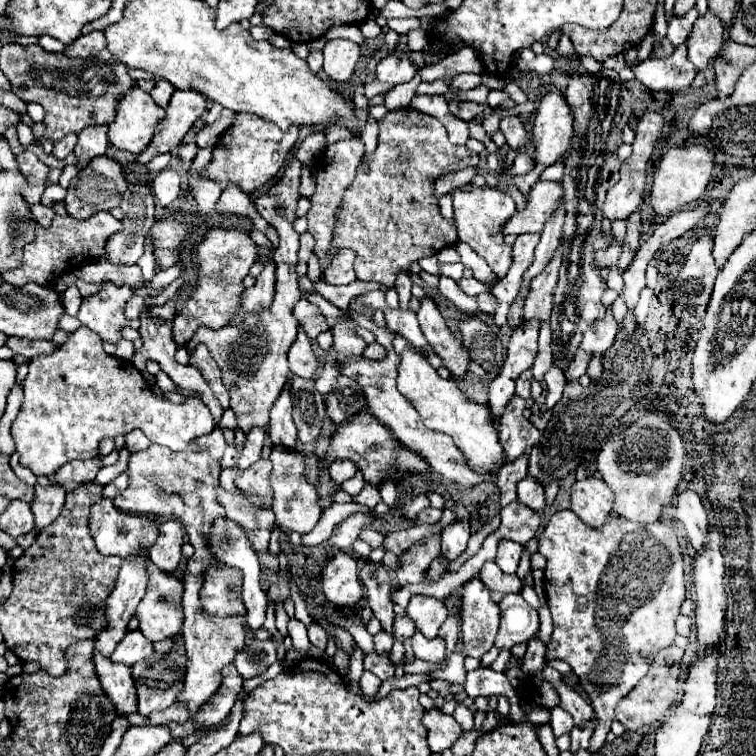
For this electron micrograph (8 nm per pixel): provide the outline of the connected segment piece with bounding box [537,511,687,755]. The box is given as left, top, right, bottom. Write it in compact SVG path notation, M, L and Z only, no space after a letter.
M557 511L547 527L539 533L537 537L539 541L539 553L547 559L547 567L545 567L545 581L543 581L543 587L545 587L545 593L547 593L547 605L551 609L551 615L553 615L553 635L551 635L551 641L547 643L547 653L545 653L545 659L549 657L557 657L557 659L563 659L571 665L571 669L577 673L579 681L583 683L583 687L589 687L589 699L591 699L591 705L595 709L595 717L597 717L597 725L595 725L595 733L591 737L591 743L589 743L589 753L595 755L603 745L605 745L605 737L611 729L611 721L615 719L615 705L639 683L639 679L645 677L645 673L649 671L649 663L651 659L655 657L655 653L659 649L665 649L665 647L671 647L673 645L673 639L677 635L675 631L675 619L679 615L679 607L681 603L685 601L685 569L683 569L683 553L681 553L681 547L679 547L679 541L677 541L677 535L665 527L663 523L653 523L653 525L637 525L637 523L631 523L623 517L609 517L605 521L603 527L599 529L593 529L593 527L587 527L573 511Z

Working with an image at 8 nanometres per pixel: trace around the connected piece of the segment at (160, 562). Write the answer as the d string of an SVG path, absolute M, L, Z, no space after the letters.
M177 521L159 523L159 537L155 545L149 549L151 561L163 573L175 573L181 561L181 547L183 547L183 527Z

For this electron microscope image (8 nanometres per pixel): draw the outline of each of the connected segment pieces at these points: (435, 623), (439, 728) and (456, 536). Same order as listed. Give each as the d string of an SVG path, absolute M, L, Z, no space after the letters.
M413 595L407 605L407 615L415 621L417 629L427 639L435 639L439 635L439 627L447 619L447 607L441 599L429 595Z
M439 709L425 711L423 725L429 731L429 749L433 753L441 753L443 749L449 749L463 733L461 725L453 719L453 715L445 715Z
M459 519L459 521L449 523L447 527L443 527L443 531L441 531L441 539L443 539L441 541L441 553L449 561L457 559L465 551L467 541L471 537L471 529L469 527L471 525L469 525L467 519Z

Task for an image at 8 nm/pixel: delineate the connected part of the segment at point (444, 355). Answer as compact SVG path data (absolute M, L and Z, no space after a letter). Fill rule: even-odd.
M429 297L419 299L417 319L419 319L425 339L435 347L437 355L445 361L445 367L457 379L461 379L467 371L469 355L463 351L463 345L459 341L455 341L453 333L447 327L447 321L443 319L443 315L433 299L429 299Z

